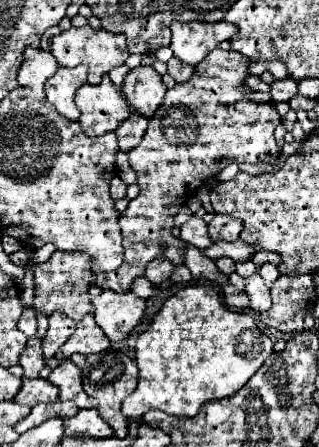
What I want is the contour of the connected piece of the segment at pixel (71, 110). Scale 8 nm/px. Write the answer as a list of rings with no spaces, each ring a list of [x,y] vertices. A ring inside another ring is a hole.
[[[85,65],[77,67],[59,67],[53,77],[47,79],[45,83],[45,93],[47,101],[67,119],[77,121],[79,119],[79,109],[75,105],[75,93],[79,87],[87,83],[87,69]]]

